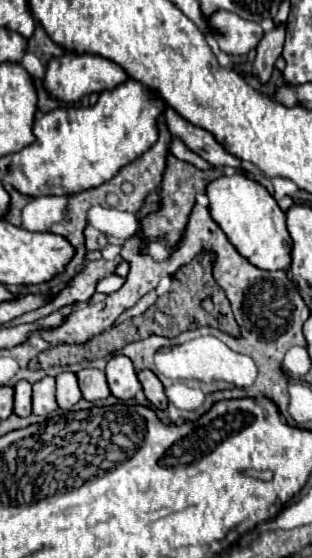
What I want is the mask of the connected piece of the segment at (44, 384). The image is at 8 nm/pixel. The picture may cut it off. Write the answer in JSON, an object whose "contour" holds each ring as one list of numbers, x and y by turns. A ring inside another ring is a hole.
{"contour":[[46,376,34,384,34,394,32,394,32,412,34,414,50,414,58,410,56,402,56,382,54,378]]}

